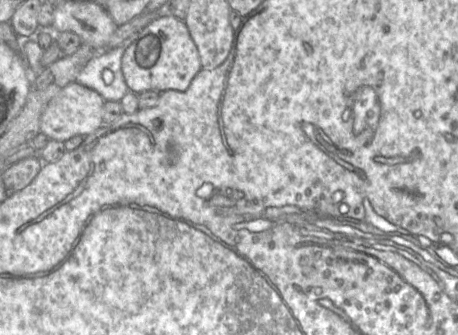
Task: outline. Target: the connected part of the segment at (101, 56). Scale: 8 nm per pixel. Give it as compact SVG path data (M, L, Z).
M137 35L130 36L117 48L98 52L75 82L96 91L105 101L120 101L129 91L121 68L122 56Z

